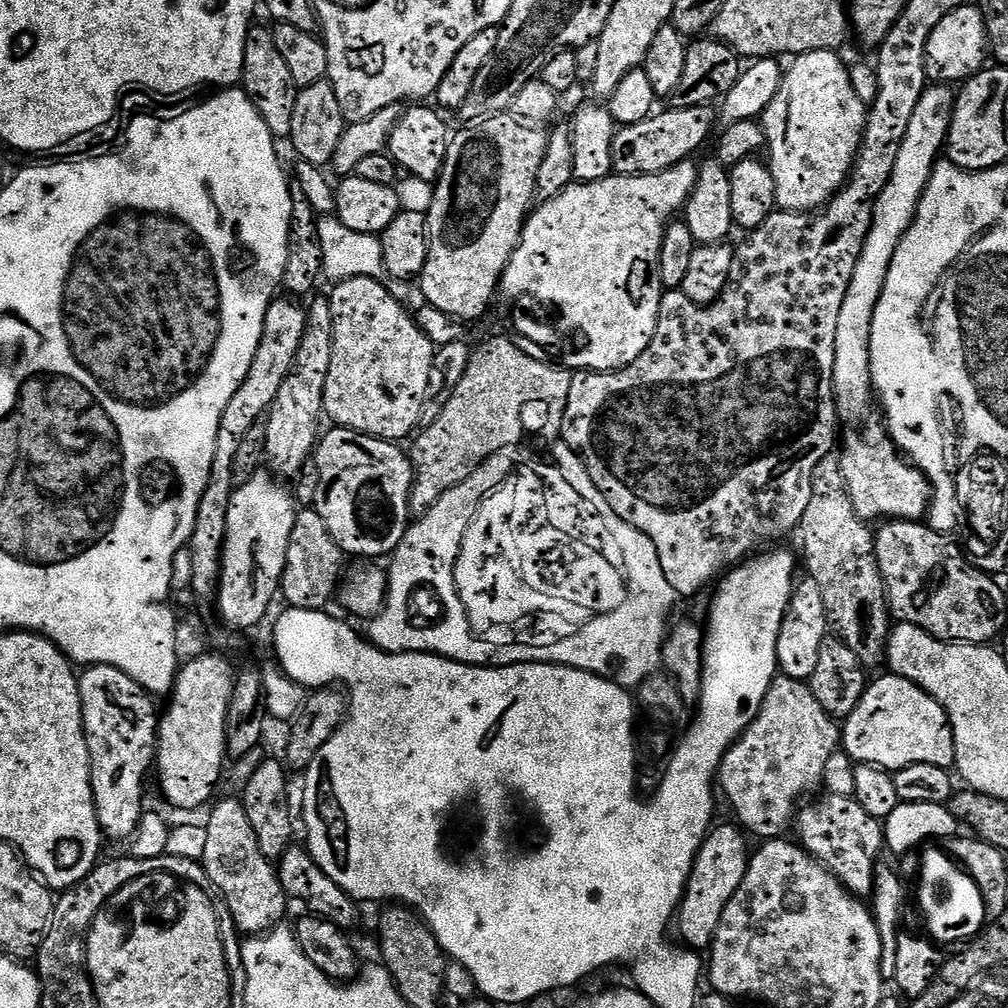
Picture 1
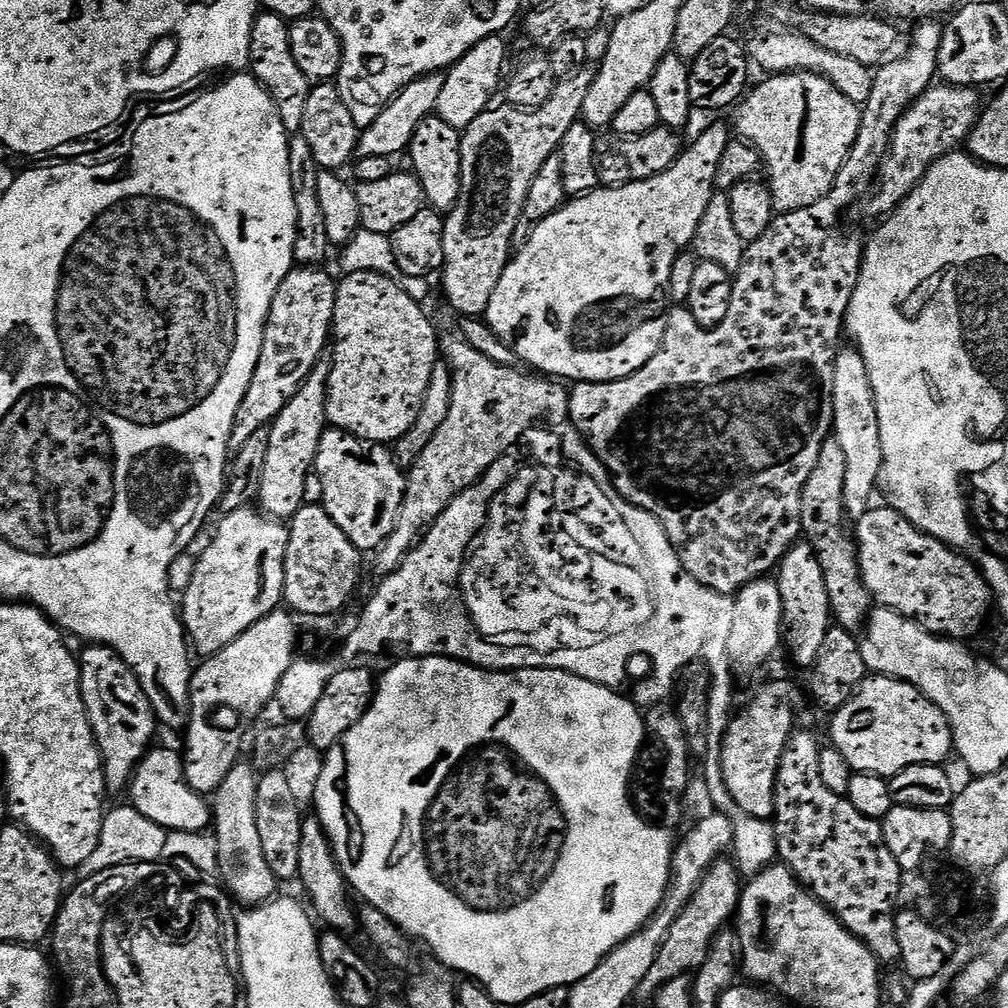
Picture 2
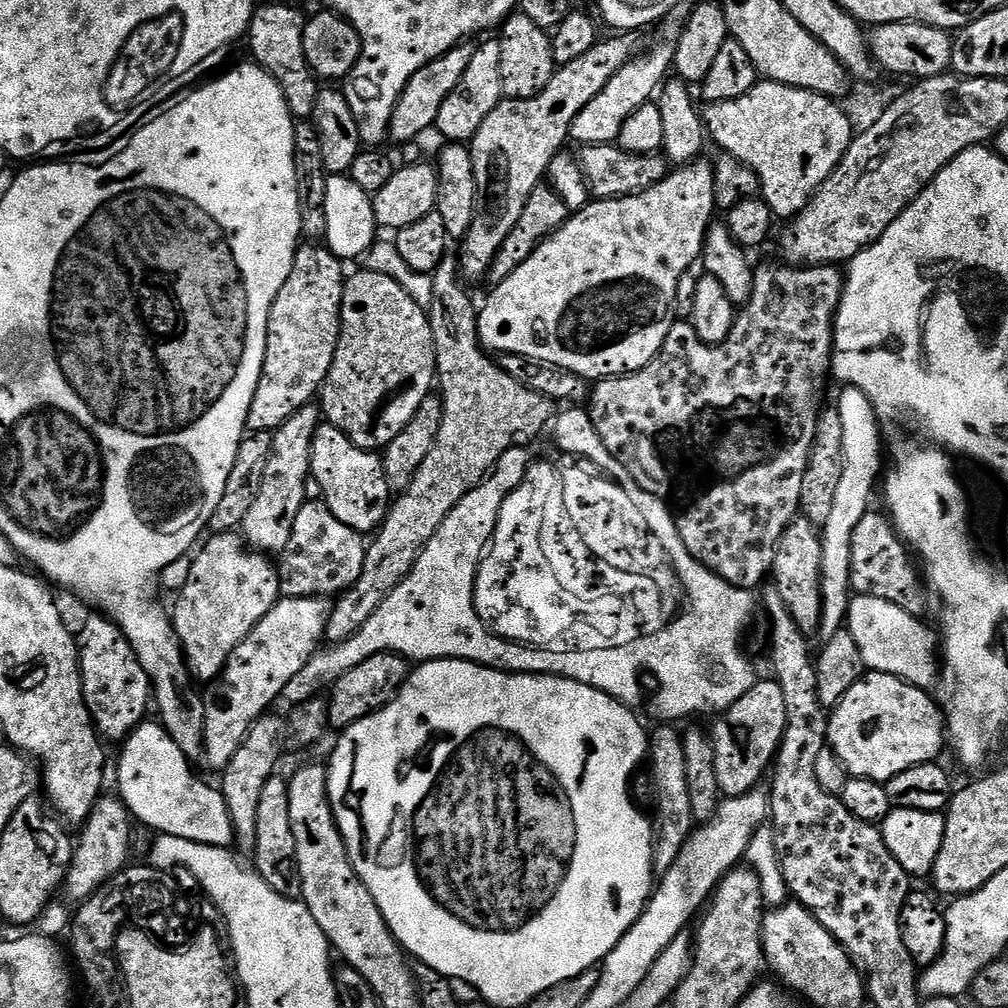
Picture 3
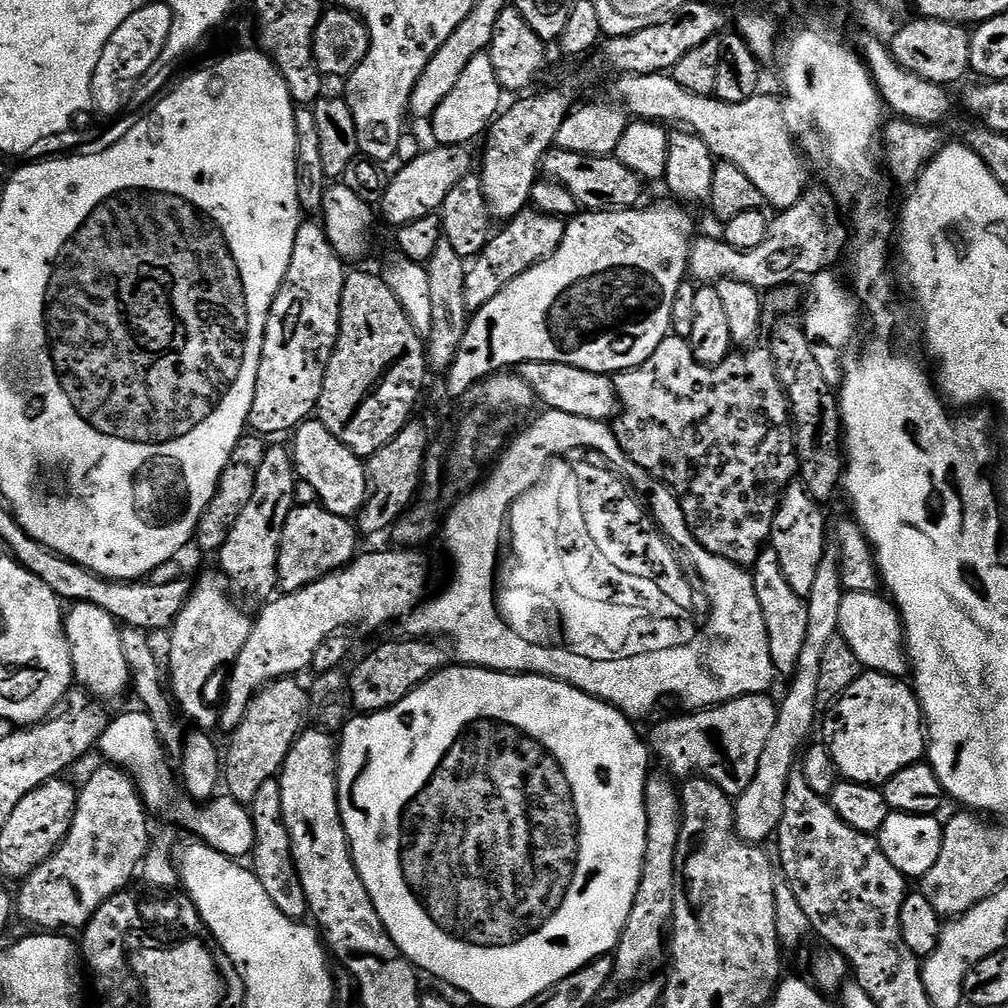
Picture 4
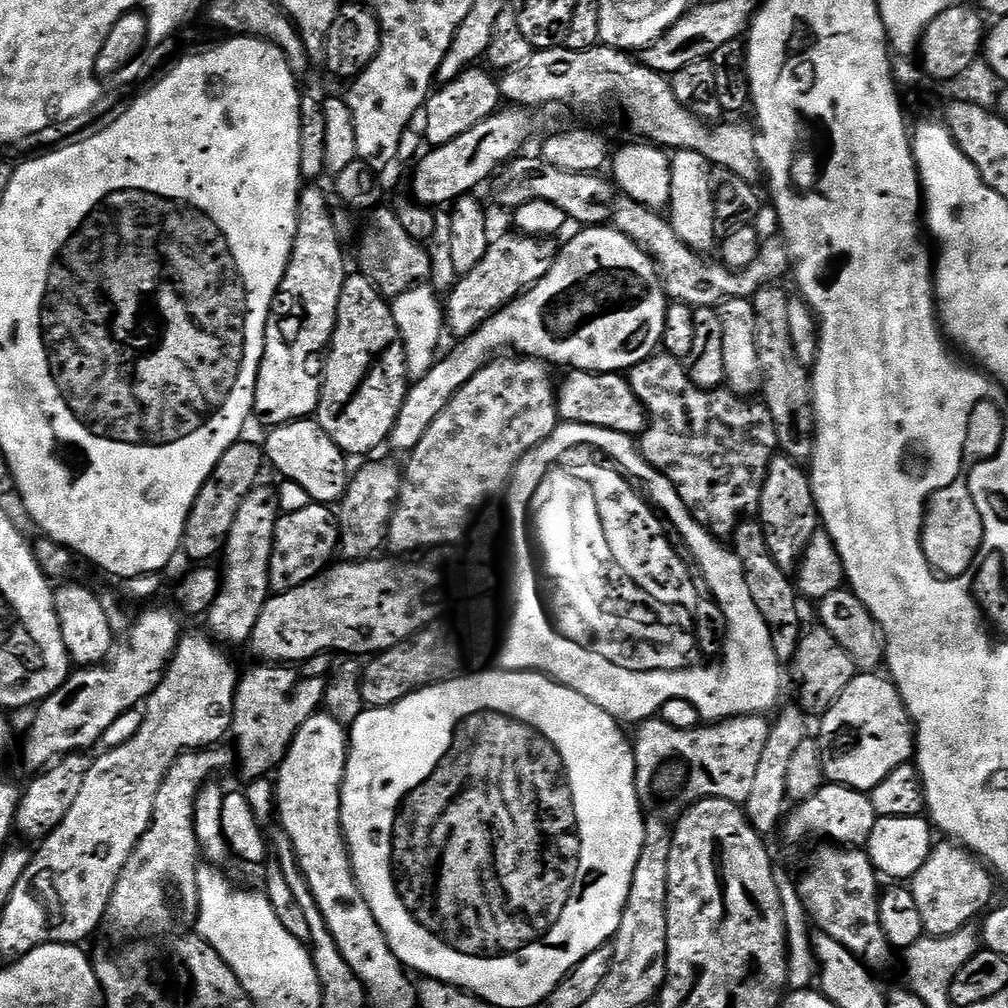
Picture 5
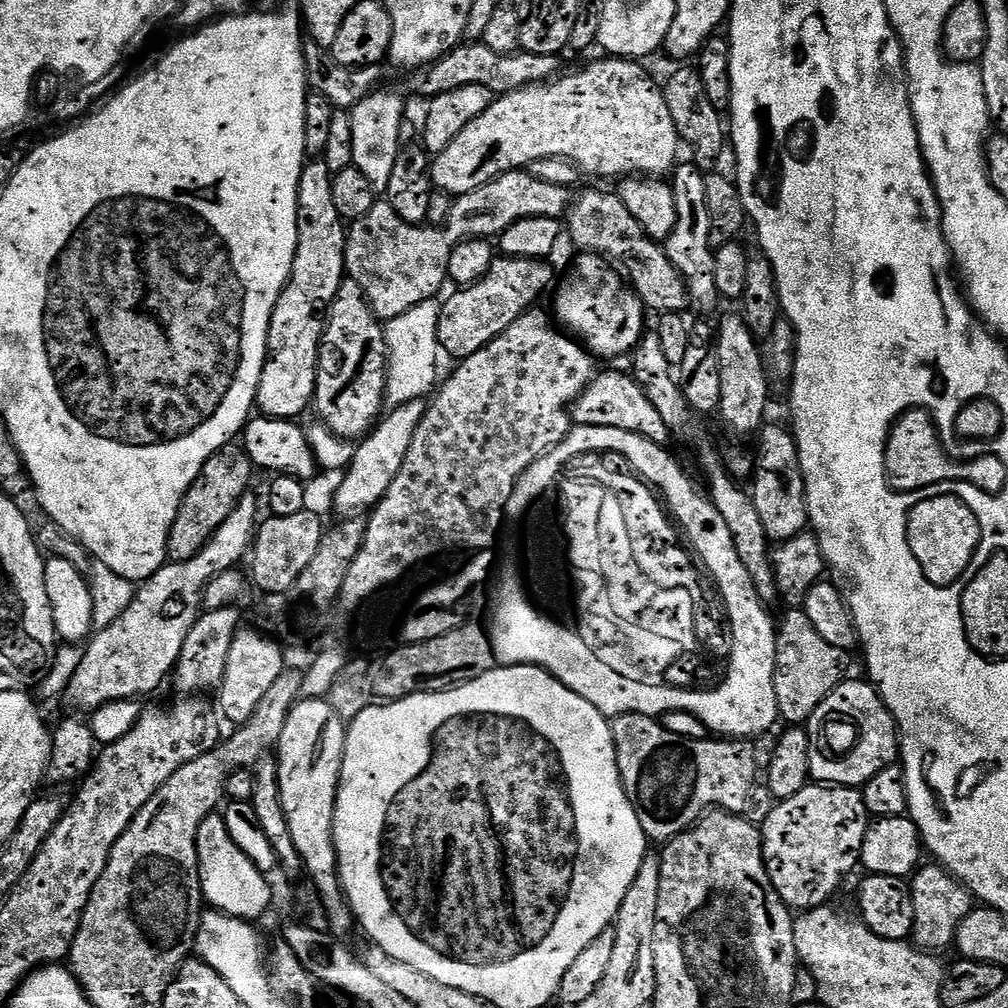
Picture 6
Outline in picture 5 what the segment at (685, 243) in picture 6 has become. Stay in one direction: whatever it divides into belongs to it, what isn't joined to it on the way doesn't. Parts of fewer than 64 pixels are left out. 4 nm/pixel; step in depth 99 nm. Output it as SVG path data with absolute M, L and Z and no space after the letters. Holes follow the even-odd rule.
M694 150L673 151L671 158L670 202L666 209L666 219L671 222L672 229L682 238L682 242L686 242L701 254L715 253L718 248L718 237L714 214L714 194L716 193L714 166Z

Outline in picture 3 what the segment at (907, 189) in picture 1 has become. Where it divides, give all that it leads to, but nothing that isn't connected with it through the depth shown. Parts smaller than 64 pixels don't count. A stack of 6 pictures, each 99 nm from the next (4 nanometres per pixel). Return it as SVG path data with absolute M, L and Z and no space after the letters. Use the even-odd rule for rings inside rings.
M844 386L839 389L840 397L834 401L834 407L837 414L842 418L842 478L838 478L838 486L834 486L834 502L830 502L830 514L826 514L824 523L822 525L822 531L820 532L820 545L822 546L822 574L820 575L820 597L822 598L822 606L820 607L820 627L818 629L818 636L821 641L829 640L834 638L836 632L841 631L845 627L846 621L848 619L848 604L852 601L854 595L852 591L852 571L850 570L850 546L852 545L852 534L858 522L862 522L862 518L870 510L870 505L868 504L872 500L872 490L877 489L878 481L882 476L882 468L880 472L880 427L882 427L882 421L879 416L876 414L875 408L873 408L872 403L868 395L861 390L860 388L854 388L851 386Z

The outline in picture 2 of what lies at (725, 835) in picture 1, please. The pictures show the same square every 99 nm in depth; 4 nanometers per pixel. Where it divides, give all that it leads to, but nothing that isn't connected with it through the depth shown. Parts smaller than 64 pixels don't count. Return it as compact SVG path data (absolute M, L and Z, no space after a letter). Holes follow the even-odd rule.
M721 858L708 867L684 909L674 918L646 978L642 978L638 989L641 997L654 995L659 988L667 984L669 987L678 977L695 973L704 965L716 937L729 927L735 917L741 891L742 877L731 859Z

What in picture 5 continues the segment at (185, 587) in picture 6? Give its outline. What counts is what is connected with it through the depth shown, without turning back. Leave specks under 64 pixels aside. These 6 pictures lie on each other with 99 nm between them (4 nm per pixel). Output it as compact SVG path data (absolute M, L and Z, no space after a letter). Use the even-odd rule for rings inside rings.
M164 608L146 609L140 617L136 616L131 621L131 631L126 636L128 644L117 643L103 663L77 667L61 688L47 696L39 705L39 712L32 728L23 737L25 766L36 768L35 770L44 770L53 762L69 754L80 754L88 750L84 748L99 745L104 739L106 730L110 730L112 723L118 722L122 714L139 709L160 684L168 668L168 661L176 652L176 644L182 635L181 617L177 616L172 612L167 612Z

